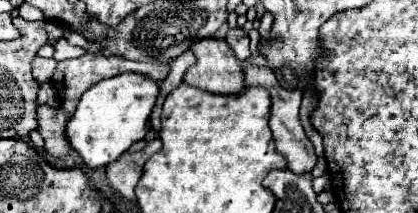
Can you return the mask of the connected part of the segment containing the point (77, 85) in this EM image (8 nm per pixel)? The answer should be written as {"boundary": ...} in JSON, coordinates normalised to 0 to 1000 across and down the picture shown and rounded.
{"boundary":[[[199,254],[194,272],[175,272],[175,282],[156,282],[156,291],[141,291],[136,319],[132,319],[132,347],[127,347],[127,394],[146,451],[146,507],[170,545],[179,526],[179,498],[194,460],[194,441],[218,413],[222,394],[232,394],[237,376],[246,366],[270,366],[280,347],[294,347],[294,338],[328,338],[328,347],[342,347],[352,366],[366,366],[371,385],[385,385],[400,366],[404,347],[404,319],[409,319],[409,291],[366,291],[366,282],[352,282],[352,291],[318,291],[318,282],[304,282],[304,272],[289,272],[289,263],[251,263],[251,254]]]}

